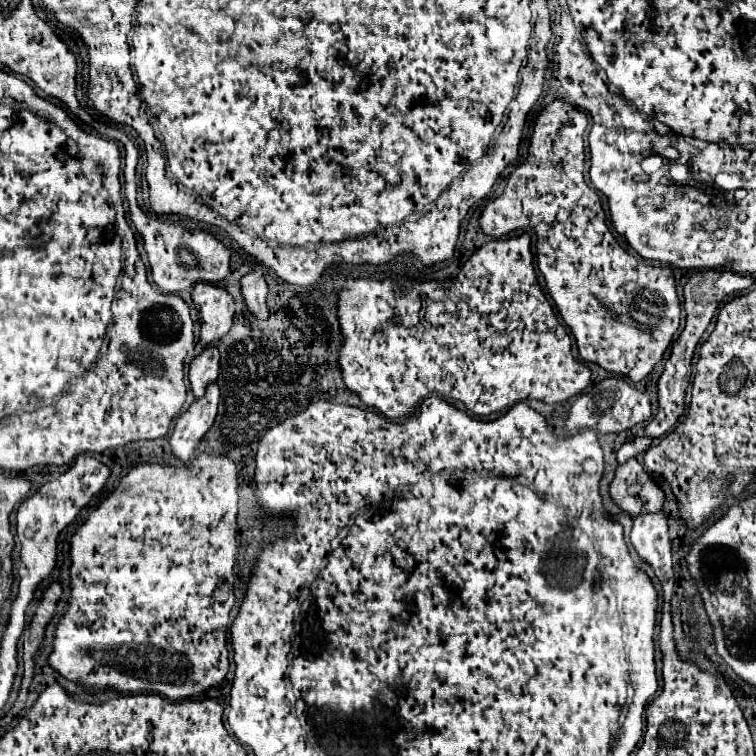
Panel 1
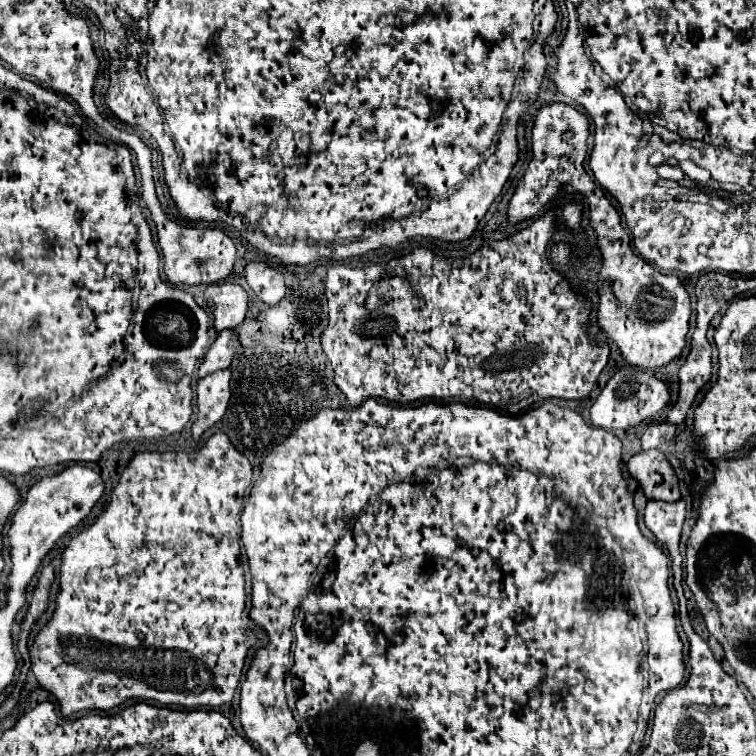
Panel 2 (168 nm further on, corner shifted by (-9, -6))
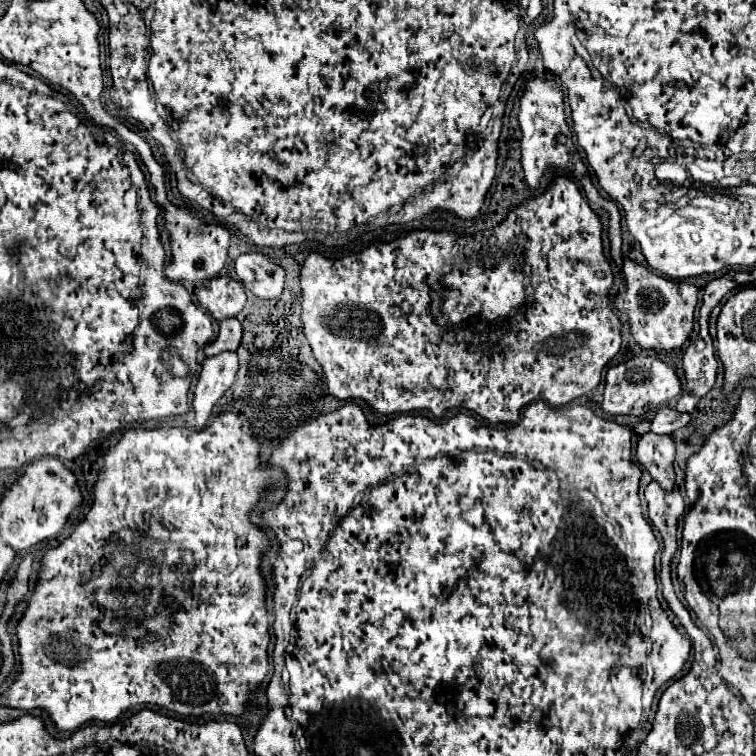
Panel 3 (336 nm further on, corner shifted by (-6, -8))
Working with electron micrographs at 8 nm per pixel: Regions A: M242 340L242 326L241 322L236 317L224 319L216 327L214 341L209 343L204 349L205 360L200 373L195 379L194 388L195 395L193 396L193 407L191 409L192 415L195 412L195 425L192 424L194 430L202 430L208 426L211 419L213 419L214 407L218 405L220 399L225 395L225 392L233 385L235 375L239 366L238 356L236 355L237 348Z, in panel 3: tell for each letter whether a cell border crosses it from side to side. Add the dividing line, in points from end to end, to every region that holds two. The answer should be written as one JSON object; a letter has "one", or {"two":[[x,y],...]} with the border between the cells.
{"A":{"two":[[235,352],[223,351],[206,358]]}}

